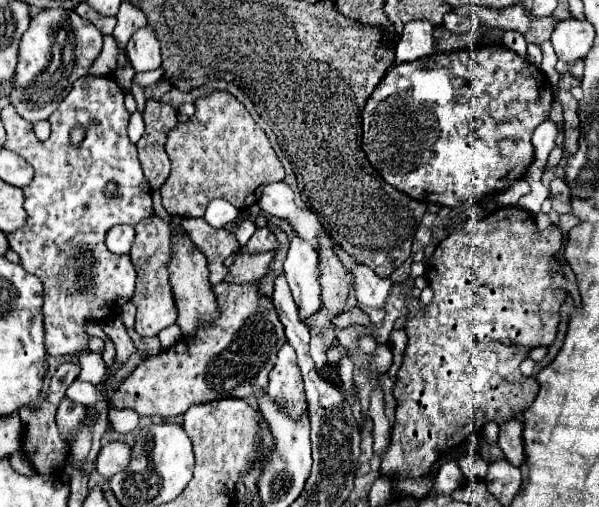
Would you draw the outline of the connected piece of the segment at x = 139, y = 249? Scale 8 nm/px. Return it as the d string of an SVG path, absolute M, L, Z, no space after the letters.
M153 214L145 222L135 226L137 236L131 248L131 260L137 268L137 288L131 302L137 306L135 332L139 336L157 336L163 328L177 322L177 306L173 300L173 290L169 288L169 260L171 260L171 236L169 226Z

